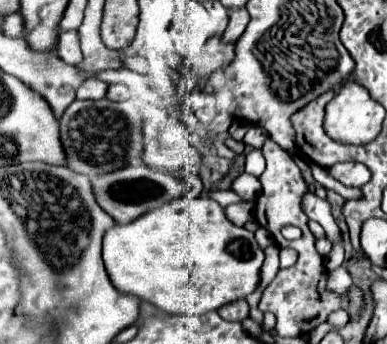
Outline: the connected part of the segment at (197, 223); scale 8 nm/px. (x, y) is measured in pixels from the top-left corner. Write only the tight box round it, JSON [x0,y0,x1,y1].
[104,198,264,316]

